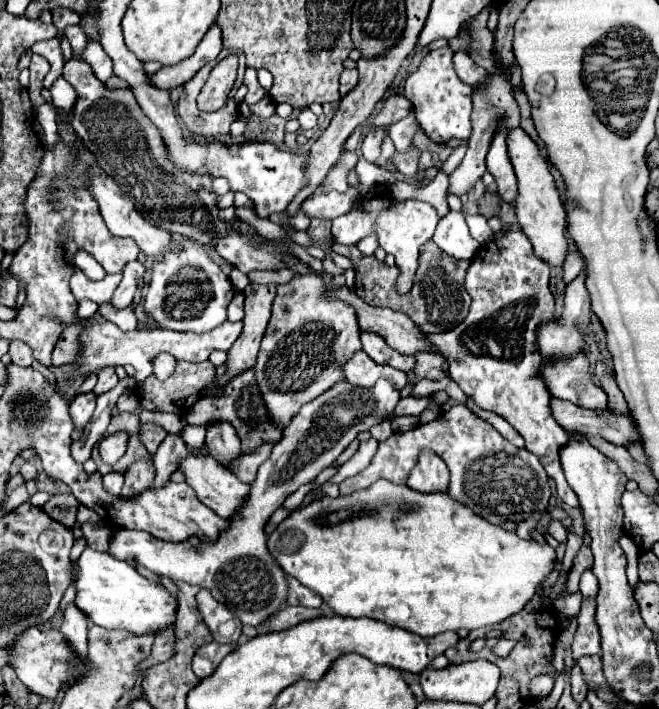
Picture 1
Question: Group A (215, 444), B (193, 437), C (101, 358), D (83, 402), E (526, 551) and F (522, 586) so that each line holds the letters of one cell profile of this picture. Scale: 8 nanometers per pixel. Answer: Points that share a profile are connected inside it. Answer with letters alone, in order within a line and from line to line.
A
B
C
D
E F

